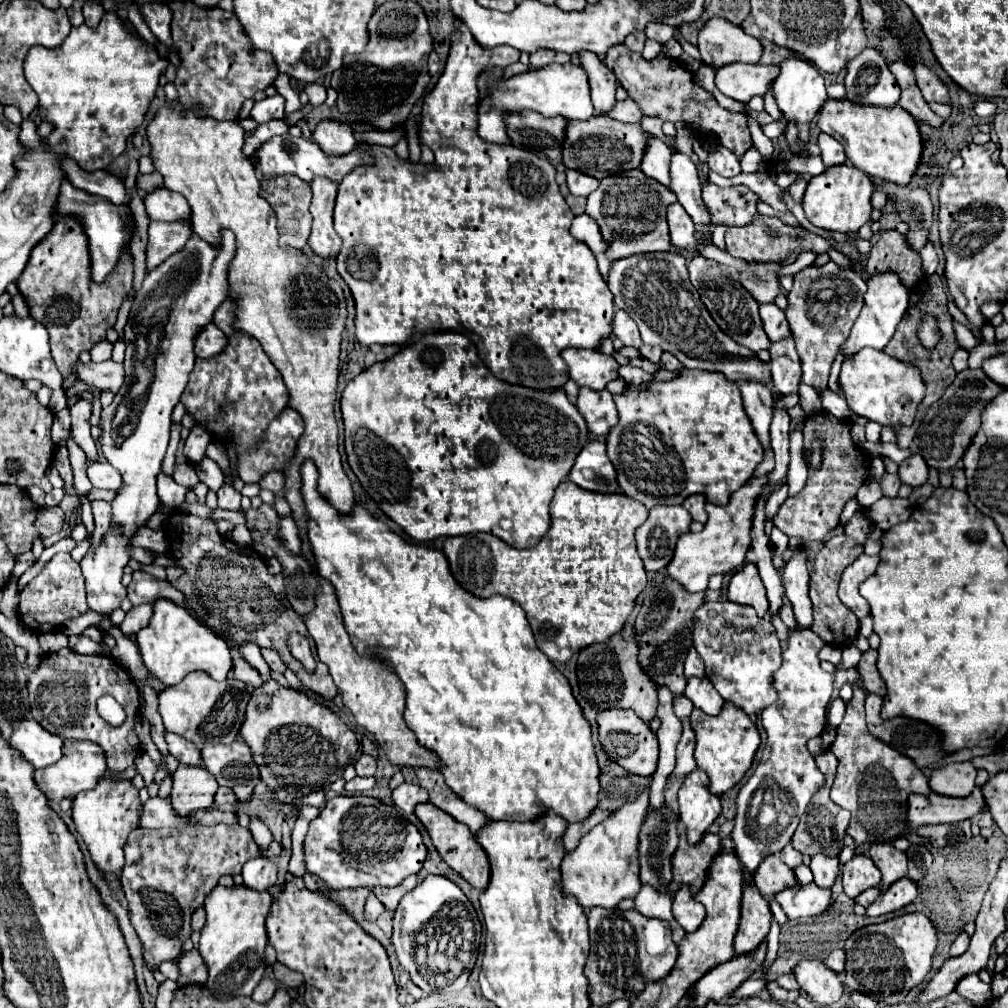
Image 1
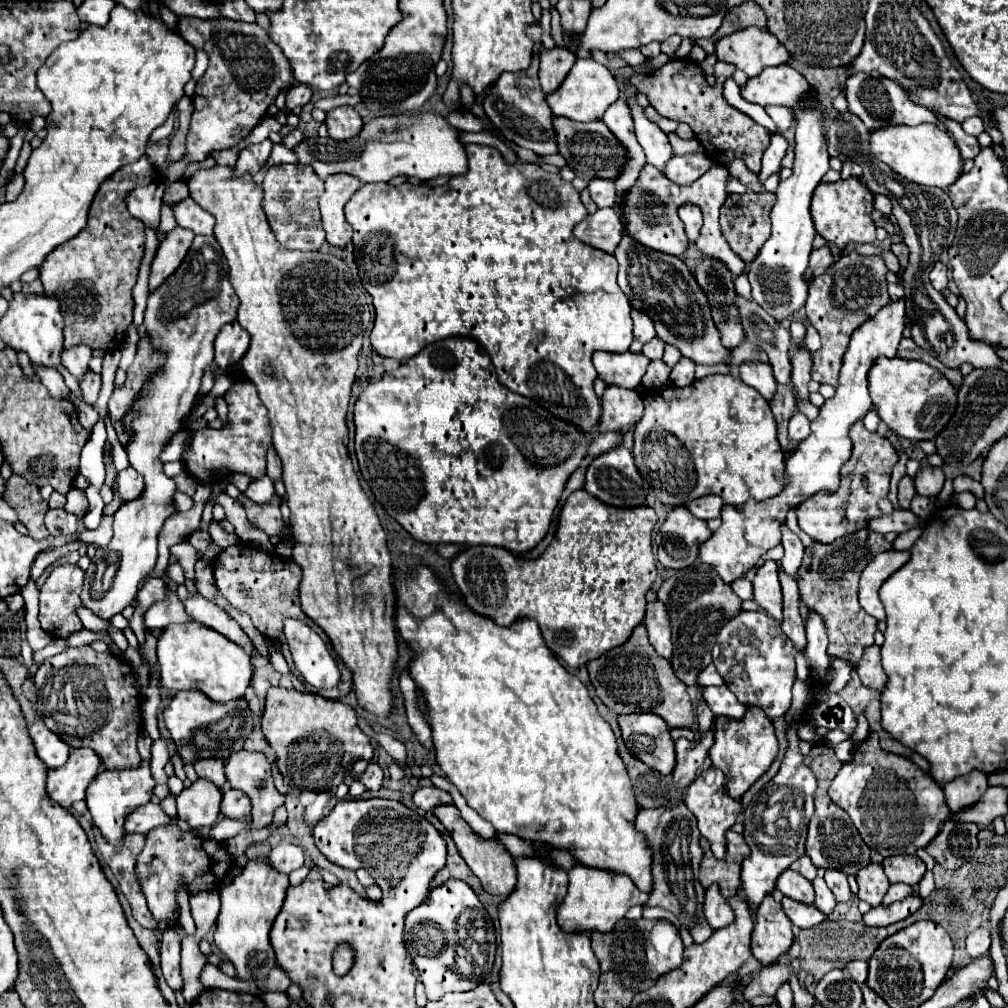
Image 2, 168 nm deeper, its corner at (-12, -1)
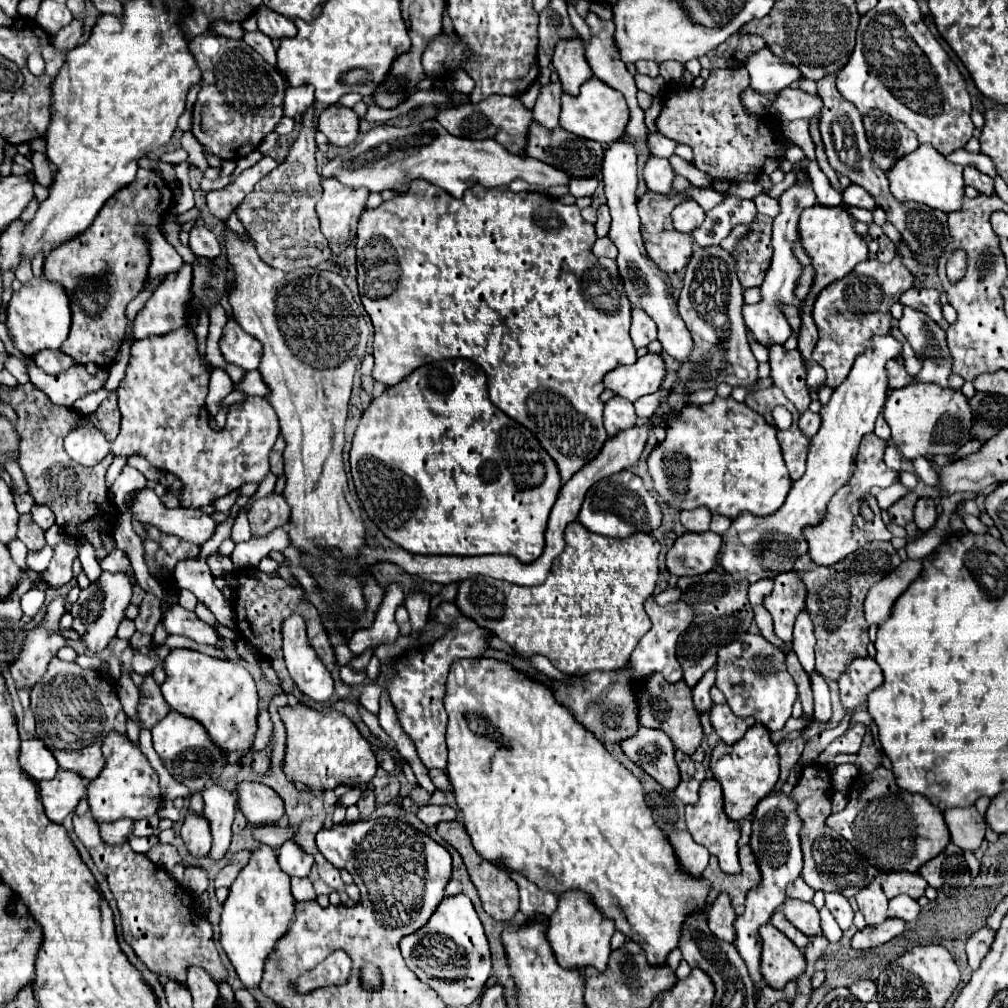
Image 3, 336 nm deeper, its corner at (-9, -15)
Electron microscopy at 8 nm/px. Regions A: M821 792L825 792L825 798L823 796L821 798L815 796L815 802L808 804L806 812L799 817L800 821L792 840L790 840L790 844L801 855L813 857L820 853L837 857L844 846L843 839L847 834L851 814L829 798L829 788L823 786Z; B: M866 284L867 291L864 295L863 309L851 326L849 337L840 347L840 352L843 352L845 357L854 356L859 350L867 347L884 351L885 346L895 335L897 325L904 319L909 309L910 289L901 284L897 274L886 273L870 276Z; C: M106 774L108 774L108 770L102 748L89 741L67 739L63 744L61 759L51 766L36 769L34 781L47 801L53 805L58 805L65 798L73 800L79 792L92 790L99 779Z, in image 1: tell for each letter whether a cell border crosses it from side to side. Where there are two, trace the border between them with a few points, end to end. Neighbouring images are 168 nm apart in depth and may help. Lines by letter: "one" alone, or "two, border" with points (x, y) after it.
A: one
B: one
C: one

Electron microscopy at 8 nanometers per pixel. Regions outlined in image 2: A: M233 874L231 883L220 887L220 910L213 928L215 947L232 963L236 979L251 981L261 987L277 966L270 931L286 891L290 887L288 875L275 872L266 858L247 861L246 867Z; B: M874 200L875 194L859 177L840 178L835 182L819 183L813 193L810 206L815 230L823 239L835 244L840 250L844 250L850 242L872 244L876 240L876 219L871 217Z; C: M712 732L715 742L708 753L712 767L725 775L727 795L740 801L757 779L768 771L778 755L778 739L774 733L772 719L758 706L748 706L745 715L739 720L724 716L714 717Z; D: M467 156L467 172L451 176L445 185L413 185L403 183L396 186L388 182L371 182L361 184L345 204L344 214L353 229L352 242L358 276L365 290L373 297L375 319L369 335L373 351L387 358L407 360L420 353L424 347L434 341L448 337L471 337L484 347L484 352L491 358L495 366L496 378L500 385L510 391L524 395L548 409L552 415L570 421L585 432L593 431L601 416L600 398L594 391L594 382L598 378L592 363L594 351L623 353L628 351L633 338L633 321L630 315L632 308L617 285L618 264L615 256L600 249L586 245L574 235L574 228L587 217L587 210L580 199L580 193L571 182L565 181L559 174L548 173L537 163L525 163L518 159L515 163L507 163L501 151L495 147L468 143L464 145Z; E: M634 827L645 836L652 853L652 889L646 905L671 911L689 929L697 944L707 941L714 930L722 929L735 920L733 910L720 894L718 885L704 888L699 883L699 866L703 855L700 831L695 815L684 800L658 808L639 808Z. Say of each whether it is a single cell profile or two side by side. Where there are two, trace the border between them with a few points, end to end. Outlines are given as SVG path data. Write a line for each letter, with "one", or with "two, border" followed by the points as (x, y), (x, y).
A: one
B: one
C: one
D: one
E: two, border (706, 888), (703, 895), (702, 913), (706, 922), (714, 929)

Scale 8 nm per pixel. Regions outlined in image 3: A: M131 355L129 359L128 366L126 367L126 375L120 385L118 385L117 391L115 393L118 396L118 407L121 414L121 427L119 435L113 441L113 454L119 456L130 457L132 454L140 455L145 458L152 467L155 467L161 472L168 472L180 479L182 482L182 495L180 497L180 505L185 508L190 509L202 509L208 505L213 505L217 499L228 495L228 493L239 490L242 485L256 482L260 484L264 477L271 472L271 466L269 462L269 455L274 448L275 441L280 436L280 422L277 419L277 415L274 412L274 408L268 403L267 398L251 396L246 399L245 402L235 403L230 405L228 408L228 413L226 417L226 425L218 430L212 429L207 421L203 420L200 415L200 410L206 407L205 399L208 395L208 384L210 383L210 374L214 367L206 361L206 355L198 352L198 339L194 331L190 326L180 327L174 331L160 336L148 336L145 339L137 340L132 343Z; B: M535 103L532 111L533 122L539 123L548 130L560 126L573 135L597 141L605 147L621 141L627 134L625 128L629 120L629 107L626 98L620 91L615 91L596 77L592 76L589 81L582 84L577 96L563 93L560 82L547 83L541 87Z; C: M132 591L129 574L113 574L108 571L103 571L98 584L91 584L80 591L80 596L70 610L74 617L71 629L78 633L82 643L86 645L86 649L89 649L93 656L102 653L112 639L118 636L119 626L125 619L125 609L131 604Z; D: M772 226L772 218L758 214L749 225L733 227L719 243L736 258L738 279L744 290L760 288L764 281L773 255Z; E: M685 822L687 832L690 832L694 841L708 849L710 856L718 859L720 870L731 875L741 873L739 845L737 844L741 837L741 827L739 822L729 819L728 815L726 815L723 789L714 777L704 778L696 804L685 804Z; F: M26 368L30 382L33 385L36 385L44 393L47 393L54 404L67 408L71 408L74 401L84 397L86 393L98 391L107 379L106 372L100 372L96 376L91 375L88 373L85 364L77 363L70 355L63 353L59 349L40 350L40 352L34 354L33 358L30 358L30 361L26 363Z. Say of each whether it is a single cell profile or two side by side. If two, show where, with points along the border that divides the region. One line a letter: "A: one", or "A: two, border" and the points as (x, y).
A: one
B: two, border (563, 93), (559, 97), (559, 125)
C: one
D: one
E: one
F: two, border (33, 358), (33, 361), (41, 369), (50, 374), (57, 374), (76, 363)

